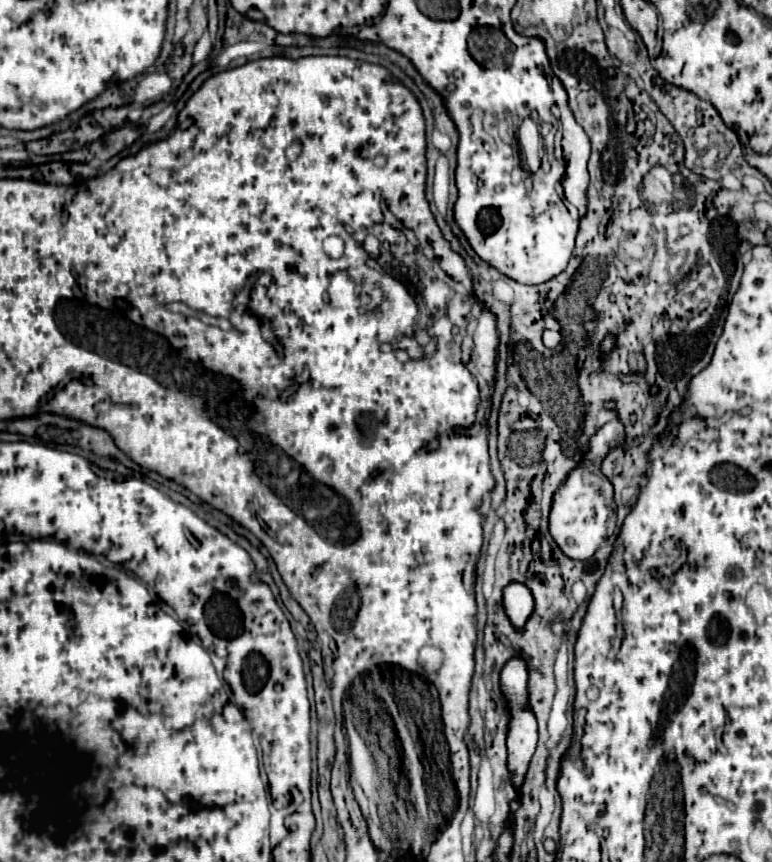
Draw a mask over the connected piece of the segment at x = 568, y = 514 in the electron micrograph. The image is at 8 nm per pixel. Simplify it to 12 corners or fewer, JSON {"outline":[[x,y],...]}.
{"outline":[[619,418],[589,440],[555,492],[549,530],[569,558],[589,558],[615,530],[601,463],[623,442]]}

